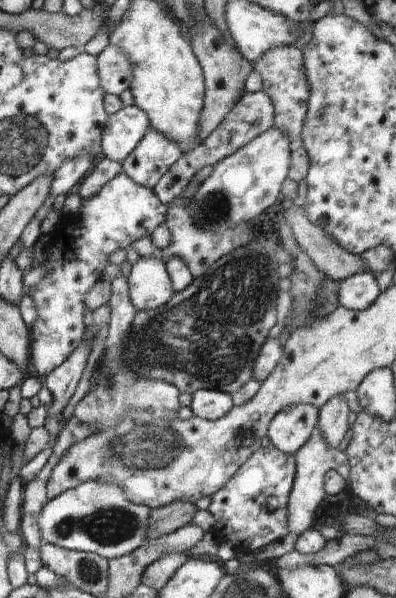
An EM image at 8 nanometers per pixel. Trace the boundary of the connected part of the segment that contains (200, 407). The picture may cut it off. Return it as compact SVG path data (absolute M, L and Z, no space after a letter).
M198 390L192 394L191 409L195 416L205 420L217 420L232 410L229 393L216 390Z

